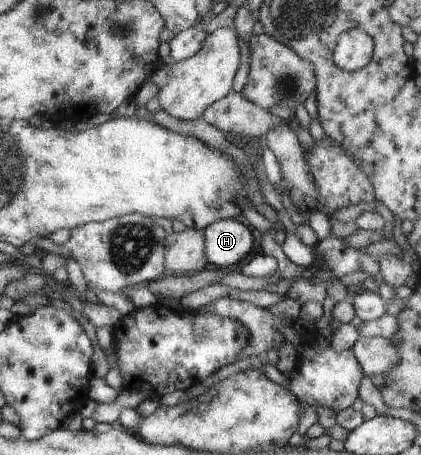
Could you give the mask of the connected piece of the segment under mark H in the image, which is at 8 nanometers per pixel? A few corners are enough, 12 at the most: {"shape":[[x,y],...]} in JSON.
{"shape":[[237,218],[202,229],[204,258],[212,268],[236,264],[252,248]]}

